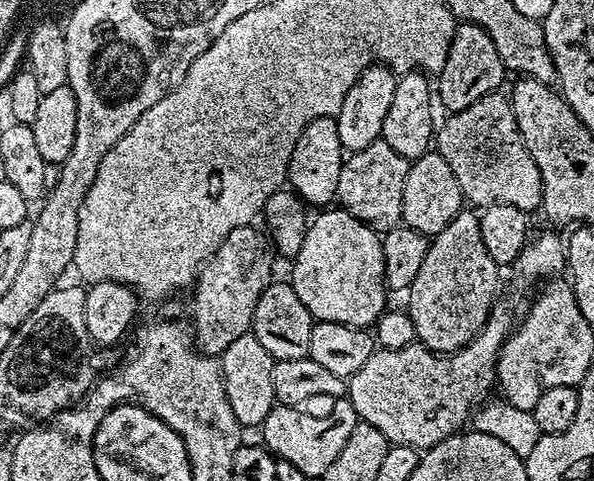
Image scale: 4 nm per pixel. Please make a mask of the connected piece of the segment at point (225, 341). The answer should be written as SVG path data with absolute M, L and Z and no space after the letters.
M247 226L232 230L232 234L228 234L228 238L224 238L222 245L204 261L192 285L192 291L194 291L194 309L190 312L191 318L194 319L192 340L205 355L211 358L221 357L222 352L228 350L232 342L236 342L236 338L247 335L251 331L258 299L261 298L267 285L271 283L270 260L266 255L269 252L271 254L272 248L267 237L265 235L262 237L256 229L257 227Z

